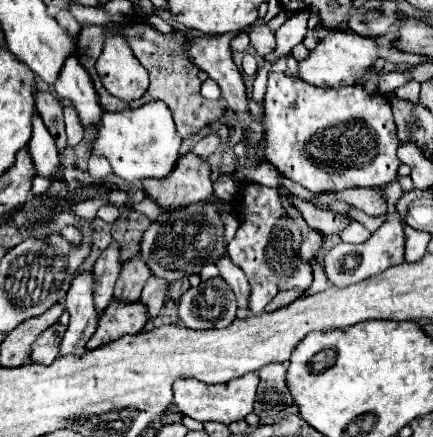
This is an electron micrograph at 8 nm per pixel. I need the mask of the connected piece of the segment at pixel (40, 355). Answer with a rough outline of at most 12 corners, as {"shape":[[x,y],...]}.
{"shape":[[53,324],[31,346],[29,360],[49,366],[67,326]]}

